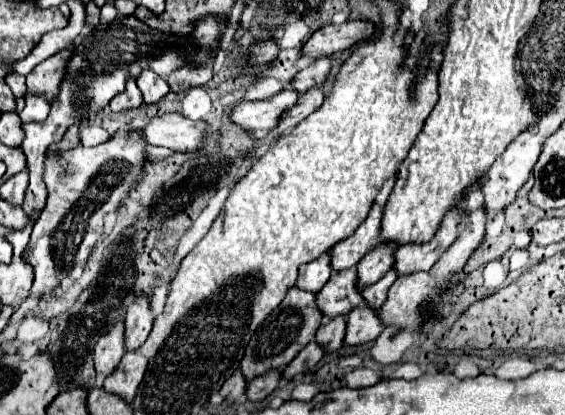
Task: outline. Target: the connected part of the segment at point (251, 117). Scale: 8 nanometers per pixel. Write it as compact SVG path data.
M282 90L270 98L256 102L242 102L232 110L232 120L252 132L270 132L278 126L284 112L296 106L300 92Z

